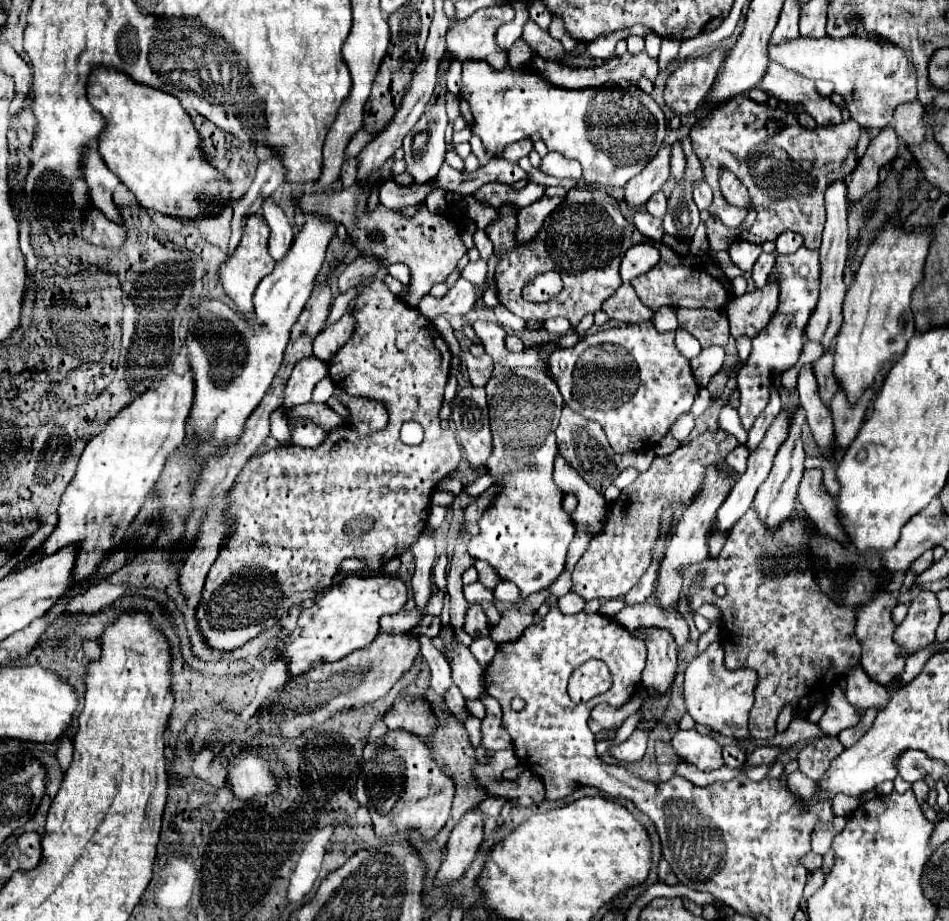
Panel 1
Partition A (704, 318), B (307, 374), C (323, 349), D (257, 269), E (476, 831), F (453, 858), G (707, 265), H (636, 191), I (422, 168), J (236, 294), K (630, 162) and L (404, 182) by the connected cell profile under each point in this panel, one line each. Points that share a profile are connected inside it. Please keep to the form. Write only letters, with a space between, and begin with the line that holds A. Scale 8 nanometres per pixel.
A
B
C
D J
E F
G
H
I
K
L

